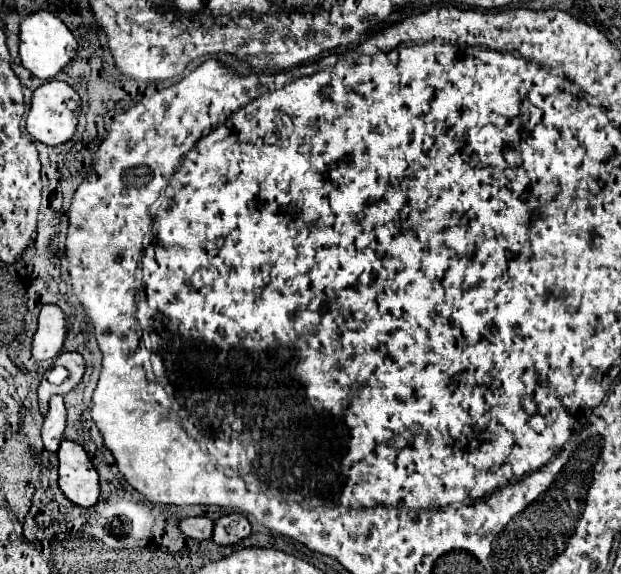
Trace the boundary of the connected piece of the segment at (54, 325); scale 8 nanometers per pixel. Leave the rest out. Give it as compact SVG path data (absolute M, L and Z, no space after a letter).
M44 304L38 316L38 330L32 338L32 356L36 360L52 360L64 344L64 312L54 304Z

